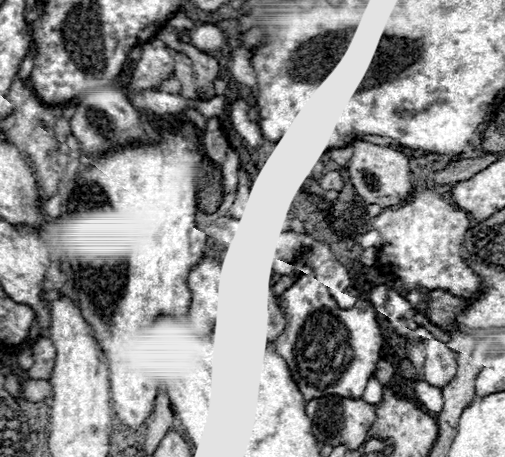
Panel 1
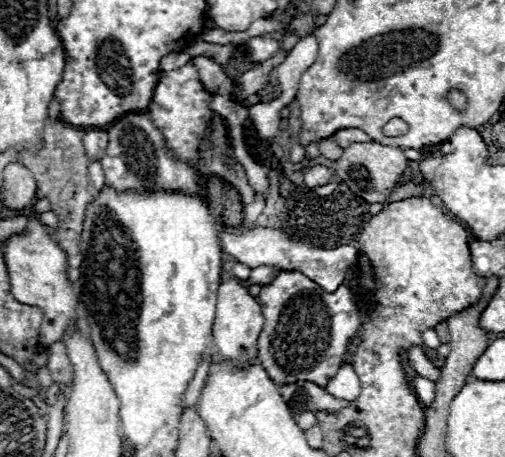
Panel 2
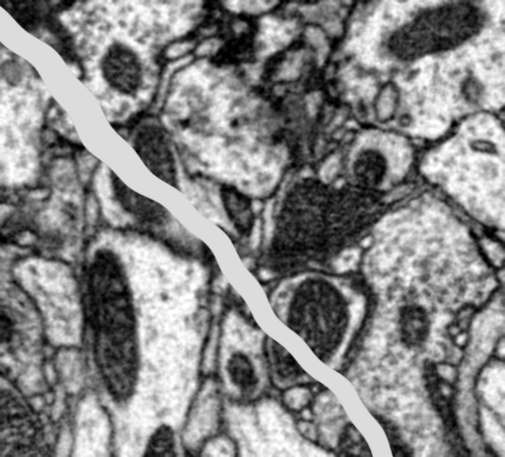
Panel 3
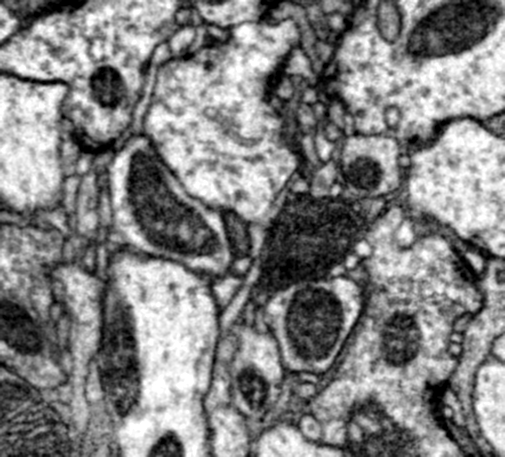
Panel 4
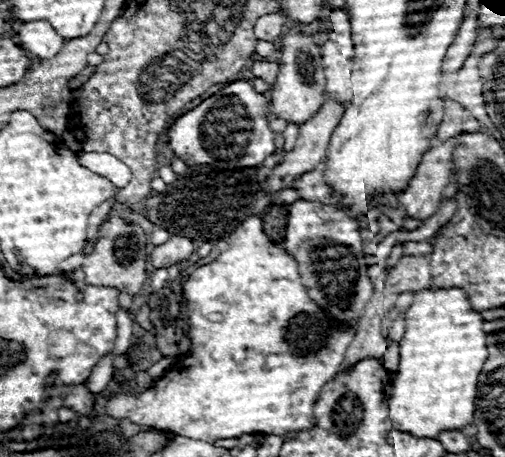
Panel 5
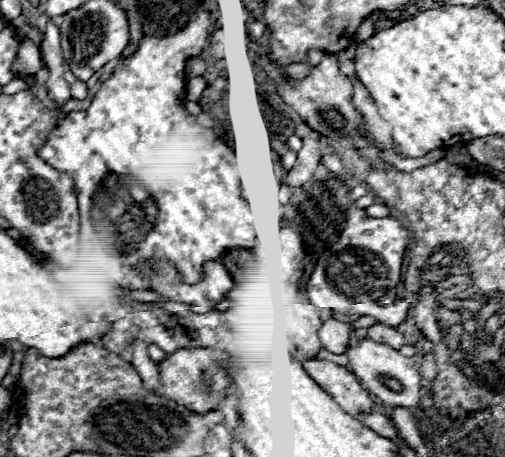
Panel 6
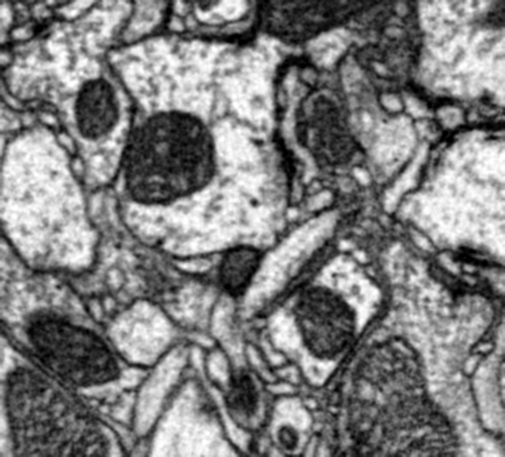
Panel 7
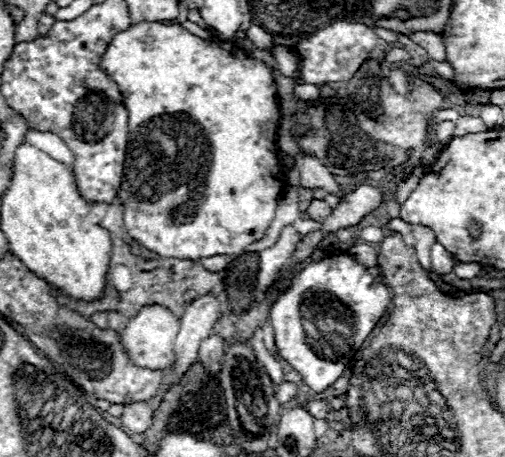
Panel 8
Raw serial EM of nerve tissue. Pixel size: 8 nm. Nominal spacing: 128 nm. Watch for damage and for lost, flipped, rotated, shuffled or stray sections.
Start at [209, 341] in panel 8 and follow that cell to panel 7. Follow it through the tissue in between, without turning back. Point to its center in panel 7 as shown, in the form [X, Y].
[219, 369]

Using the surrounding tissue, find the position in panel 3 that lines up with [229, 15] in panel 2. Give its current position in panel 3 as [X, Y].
[246, 2]

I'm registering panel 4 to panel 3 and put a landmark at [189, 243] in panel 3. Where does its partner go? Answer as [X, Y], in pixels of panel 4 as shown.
[197, 237]

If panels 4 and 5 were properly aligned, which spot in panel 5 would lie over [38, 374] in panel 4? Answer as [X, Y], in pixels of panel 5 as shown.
[502, 158]

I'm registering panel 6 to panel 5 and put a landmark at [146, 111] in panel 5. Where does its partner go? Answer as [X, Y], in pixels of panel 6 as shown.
[428, 224]

